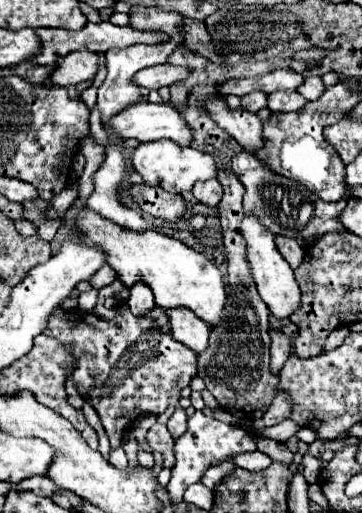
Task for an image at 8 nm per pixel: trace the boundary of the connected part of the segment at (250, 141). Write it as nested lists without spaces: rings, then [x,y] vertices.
[[[222,95],[214,97],[210,105],[206,105],[206,111],[212,113],[212,117],[222,125],[226,133],[230,133],[246,151],[256,153],[264,147],[262,139],[262,123],[256,115],[246,113],[244,109],[228,109]]]

